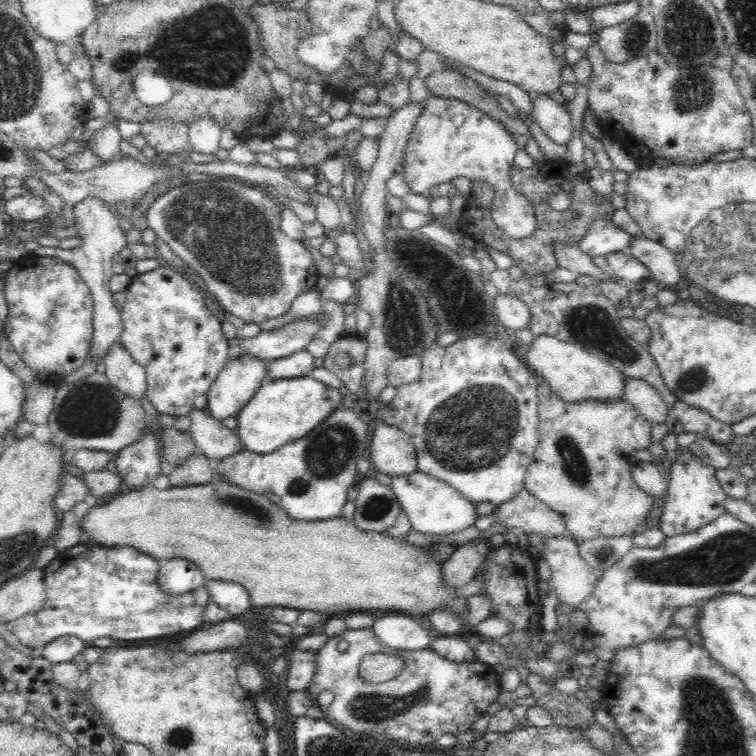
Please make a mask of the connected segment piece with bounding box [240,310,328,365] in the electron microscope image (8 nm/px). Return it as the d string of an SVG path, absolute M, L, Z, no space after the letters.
M320 312L317 315L309 317L302 317L280 326L280 328L272 330L262 330L257 336L244 337L240 343L240 350L242 353L250 353L258 357L262 357L262 360L266 361L266 364L270 364L278 358L290 356L293 352L308 348L308 345L315 343L316 334L320 332L320 328L328 322L328 314L326 312Z

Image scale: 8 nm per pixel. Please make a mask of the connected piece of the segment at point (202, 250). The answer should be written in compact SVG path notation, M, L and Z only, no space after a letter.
M237 179L230 180L206 180L206 182L195 181L193 183L183 183L181 186L170 188L168 192L160 194L153 200L147 210L145 210L145 217L147 220L147 226L151 228L157 236L162 238L164 242L171 248L176 256L178 256L189 268L196 271L198 276L204 280L208 291L210 291L214 298L220 301L220 304L226 311L241 318L245 323L255 322L261 324L269 318L276 318L282 313L285 313L289 308L294 298L300 296L304 292L312 289L316 285L319 272L311 254L300 244L300 240L286 237L279 229L279 220L281 209L280 206L274 201L274 193L265 187L254 186L247 184Z

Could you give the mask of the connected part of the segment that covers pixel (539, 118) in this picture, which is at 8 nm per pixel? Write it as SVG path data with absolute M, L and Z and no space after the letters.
M539 94L532 100L532 116L545 135L558 146L568 147L572 138L572 119L557 96Z

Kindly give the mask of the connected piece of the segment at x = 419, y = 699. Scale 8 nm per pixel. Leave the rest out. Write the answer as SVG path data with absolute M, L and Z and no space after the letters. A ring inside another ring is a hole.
M373 628L347 629L340 636L328 639L314 653L317 669L306 691L314 701L324 690L334 694L332 703L325 710L327 719L347 733L366 733L414 748L425 749L444 734L457 737L471 730L481 735L486 710L498 700L502 689L501 677L494 665L478 660L452 662L430 648L395 649L380 643ZM379 652L394 653L404 658L404 672L380 684L358 678L362 659Z

